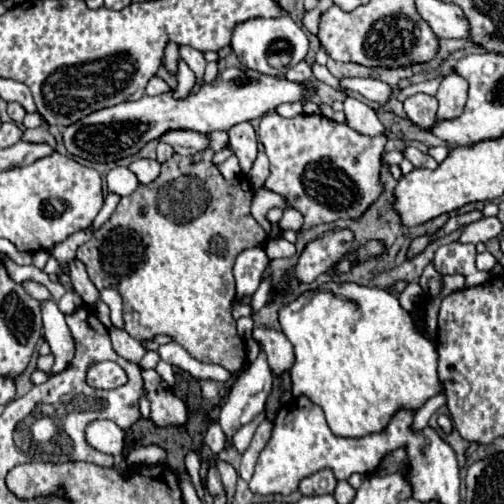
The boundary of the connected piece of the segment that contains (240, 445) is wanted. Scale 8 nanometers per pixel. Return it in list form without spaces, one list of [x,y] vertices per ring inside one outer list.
[[[261,412],[259,416],[255,416],[249,424],[245,424],[245,426],[241,426],[235,434],[233,434],[233,446],[235,446],[235,450],[239,452],[239,454],[243,454],[245,450],[247,450],[247,446],[249,446],[249,442],[251,442],[251,438],[253,438],[253,432],[255,432],[255,428],[261,424],[265,420],[265,412]]]

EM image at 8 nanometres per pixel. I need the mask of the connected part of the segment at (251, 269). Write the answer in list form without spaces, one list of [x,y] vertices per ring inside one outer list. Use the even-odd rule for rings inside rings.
[[[249,248],[237,256],[235,268],[233,268],[235,302],[239,302],[245,296],[251,296],[259,288],[259,282],[267,266],[269,266],[269,258],[263,248]]]

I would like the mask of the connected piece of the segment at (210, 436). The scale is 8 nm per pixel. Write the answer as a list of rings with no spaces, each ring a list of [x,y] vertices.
[[[213,422],[207,432],[205,432],[205,444],[213,450],[213,454],[219,454],[225,450],[225,444],[227,444],[227,438],[225,438],[225,432],[221,430],[221,426],[217,422]]]

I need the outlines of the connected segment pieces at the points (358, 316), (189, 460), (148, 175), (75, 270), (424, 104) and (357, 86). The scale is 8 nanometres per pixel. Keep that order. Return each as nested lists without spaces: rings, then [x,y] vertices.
[[[329,282],[329,286],[333,286],[333,288],[319,288],[315,292],[301,294],[297,300],[289,302],[279,312],[281,328],[283,328],[285,336],[289,338],[289,342],[295,348],[295,364],[291,368],[291,382],[293,382],[291,394],[293,394],[293,398],[307,396],[311,402],[321,406],[323,412],[325,412],[325,418],[327,418],[327,424],[329,424],[331,432],[337,434],[337,436],[361,438],[361,436],[367,436],[367,434],[379,434],[379,432],[383,432],[389,426],[389,422],[391,422],[395,412],[399,412],[399,410],[419,410],[429,398],[433,398],[433,396],[443,392],[443,384],[441,384],[441,380],[437,376],[437,350],[435,350],[435,344],[429,338],[425,338],[423,330],[419,330],[415,326],[411,314],[401,308],[397,296],[389,294],[387,290],[365,288],[365,286],[357,286],[357,284],[335,284],[335,282]]]
[[[189,452],[189,454],[185,456],[185,466],[187,466],[187,472],[191,474],[191,478],[193,478],[193,482],[195,482],[195,488],[197,488],[197,492],[199,492],[199,496],[203,498],[203,488],[201,488],[201,480],[199,480],[201,462],[199,462],[197,452]]]
[[[141,158],[129,164],[129,170],[137,176],[137,180],[141,184],[149,184],[159,176],[159,162],[157,160],[149,160],[149,158]]]
[[[73,260],[71,262],[71,286],[83,298],[83,302],[87,306],[93,306],[99,300],[99,290],[89,280],[89,274],[87,274],[85,264],[81,260]]]
[[[413,94],[403,102],[403,110],[407,118],[421,130],[429,132],[435,124],[435,112],[437,112],[437,98],[429,94]]]
[[[339,78],[339,86],[341,90],[353,90],[359,92],[363,98],[367,100],[375,100],[379,104],[385,104],[391,98],[391,88],[381,82],[381,80],[373,80],[373,78]]]

